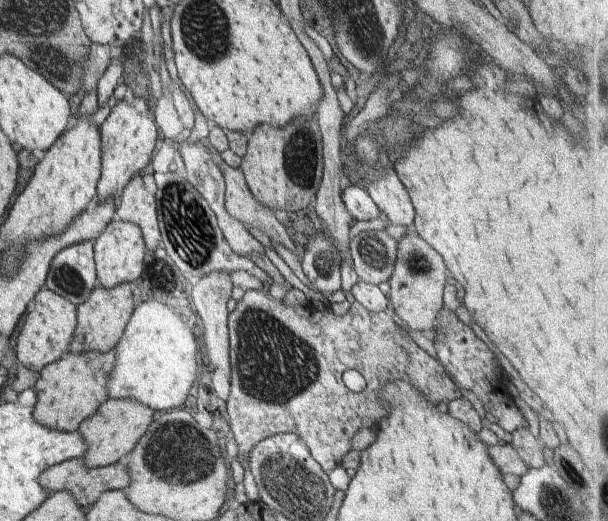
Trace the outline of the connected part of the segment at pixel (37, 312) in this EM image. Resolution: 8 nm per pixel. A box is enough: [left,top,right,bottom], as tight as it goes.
[16,289,77,373]

